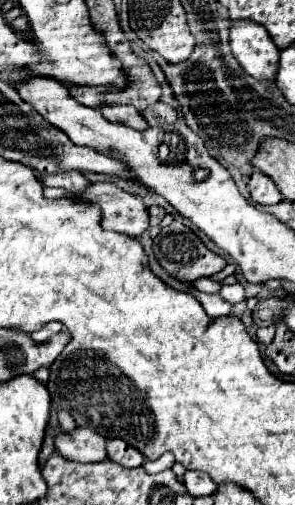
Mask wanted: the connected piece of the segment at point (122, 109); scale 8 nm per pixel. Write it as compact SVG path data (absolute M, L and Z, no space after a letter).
M103 106L99 108L99 112L109 122L119 122L131 128L147 128L147 122L141 118L141 114L133 106L107 106L107 108Z

